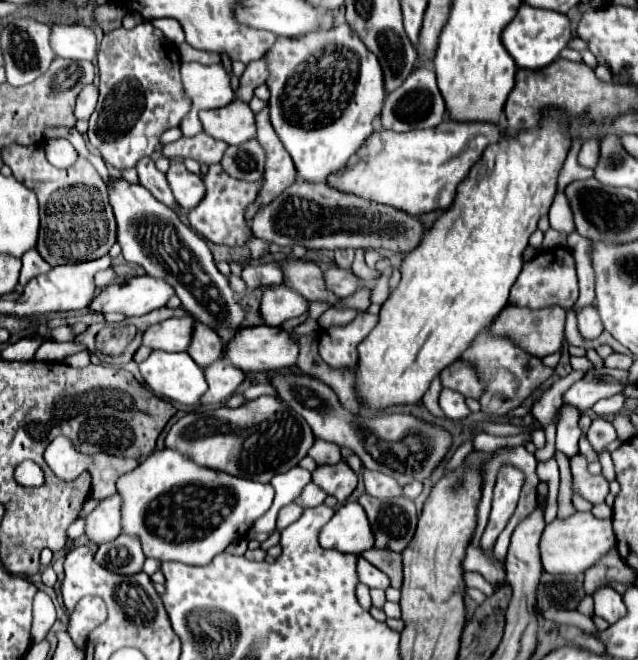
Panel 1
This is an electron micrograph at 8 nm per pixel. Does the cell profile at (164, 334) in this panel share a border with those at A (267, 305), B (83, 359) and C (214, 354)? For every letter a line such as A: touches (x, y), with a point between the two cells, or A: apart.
A: apart
B: apart
C: touches (192, 336)

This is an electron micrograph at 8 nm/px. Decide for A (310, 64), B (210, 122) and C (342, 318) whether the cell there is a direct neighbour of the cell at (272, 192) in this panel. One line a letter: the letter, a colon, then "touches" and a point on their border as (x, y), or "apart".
A: touches (281, 142)
B: touches (256, 125)
C: apart

